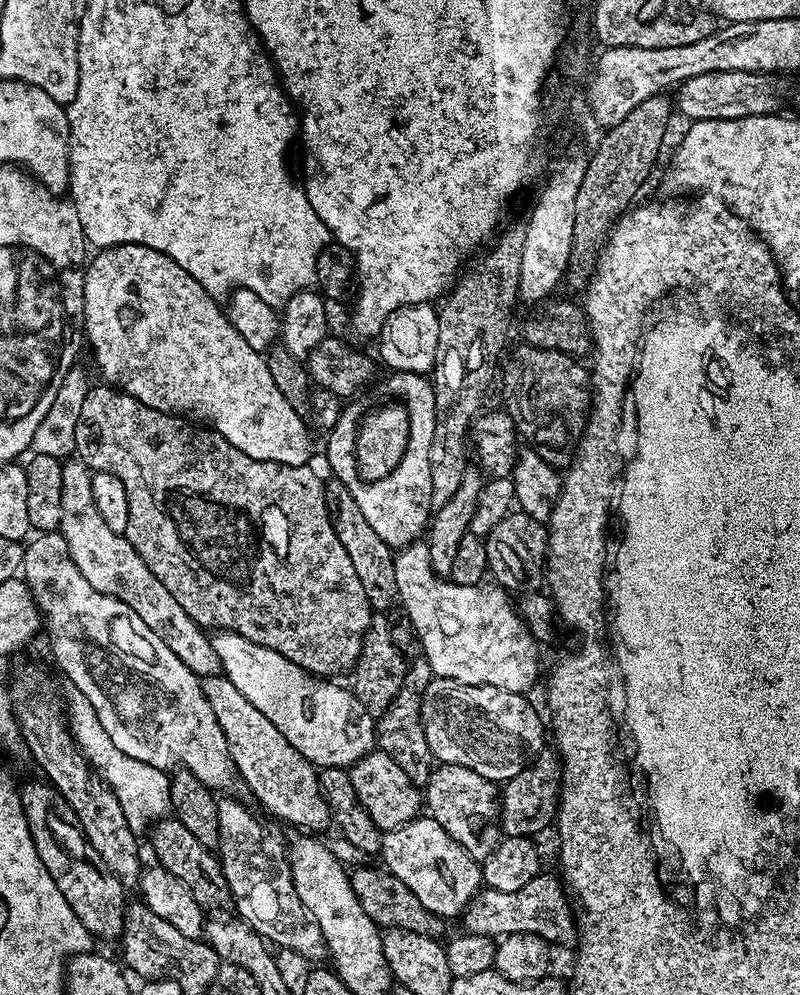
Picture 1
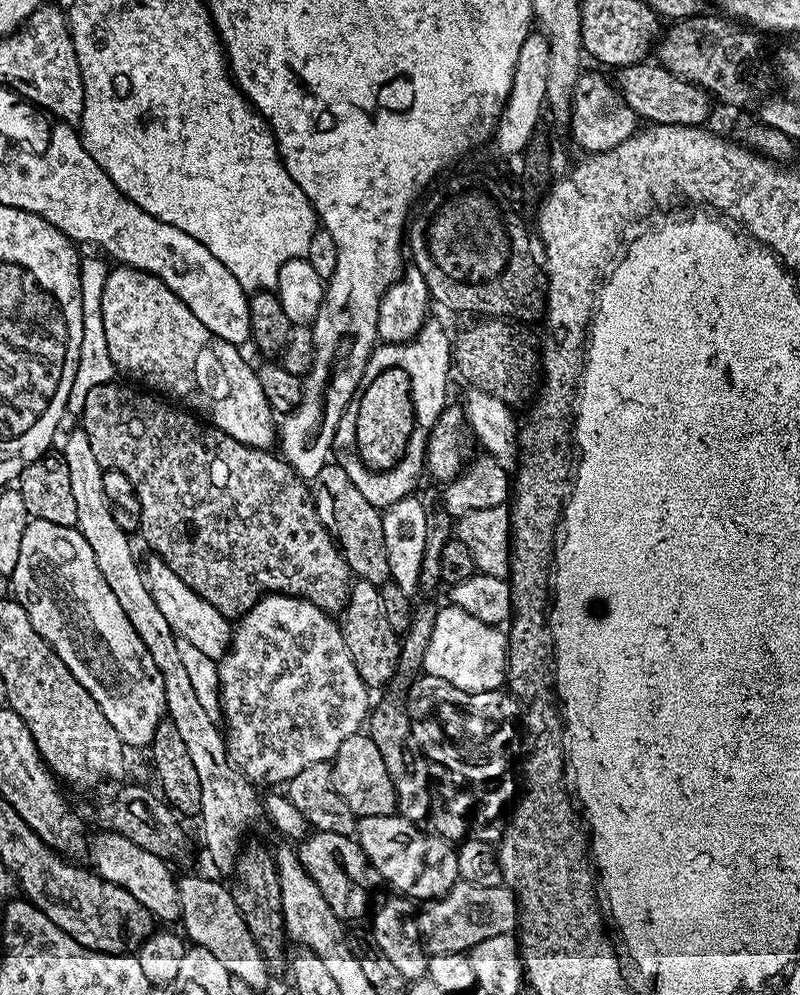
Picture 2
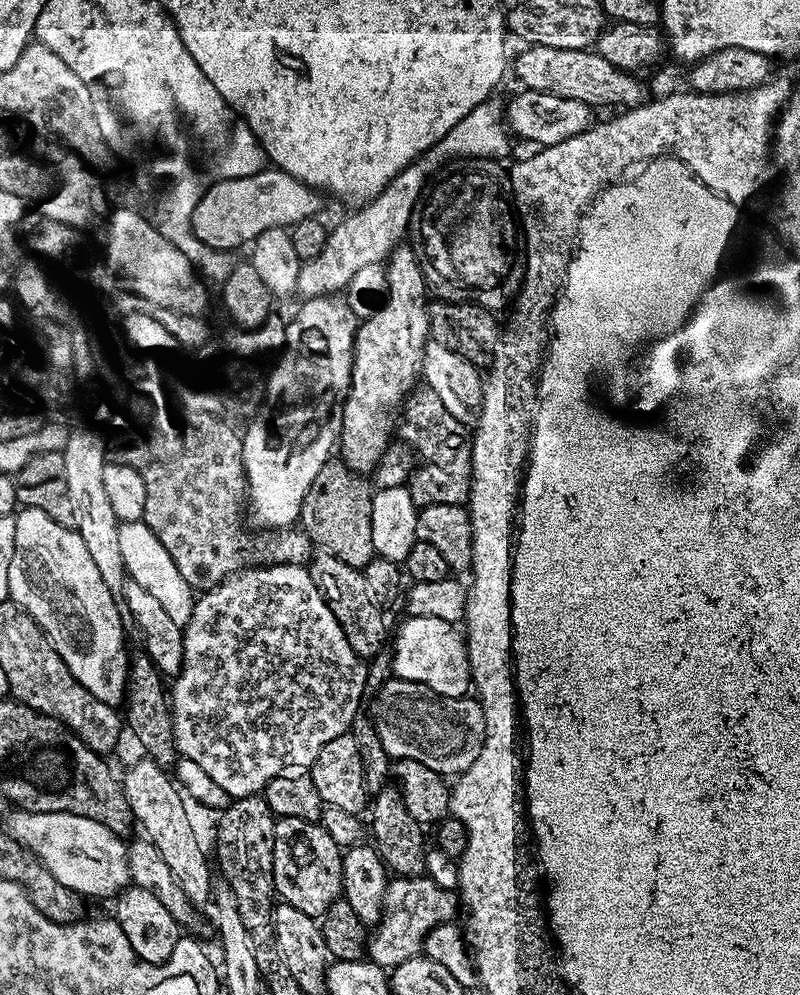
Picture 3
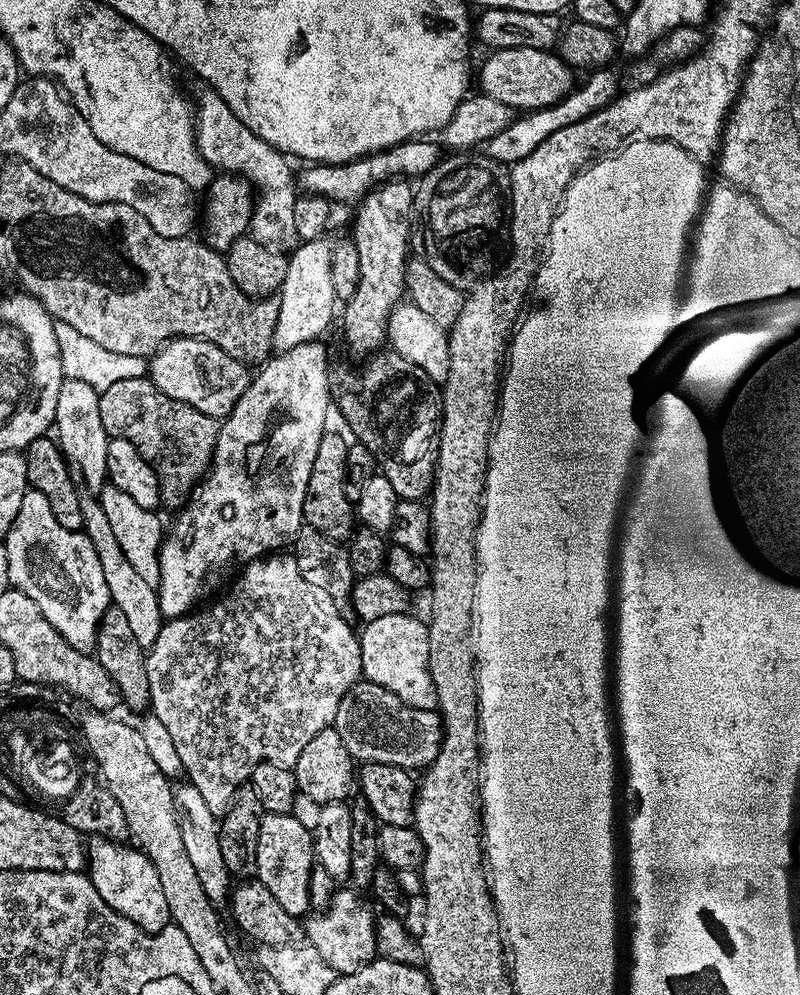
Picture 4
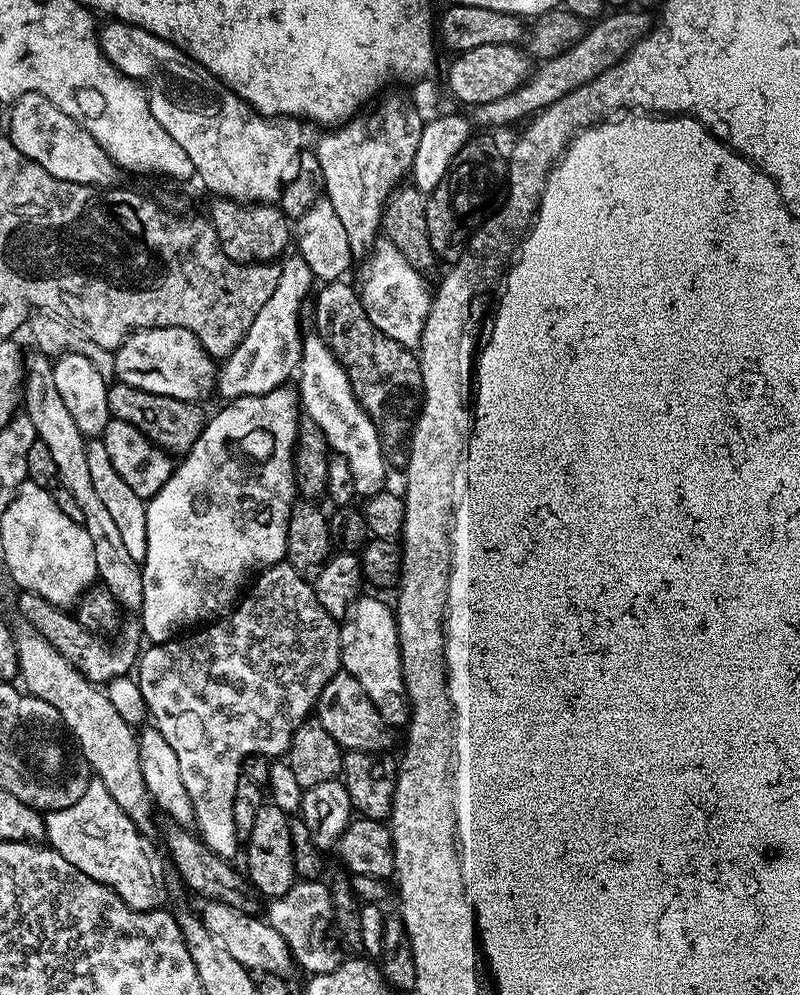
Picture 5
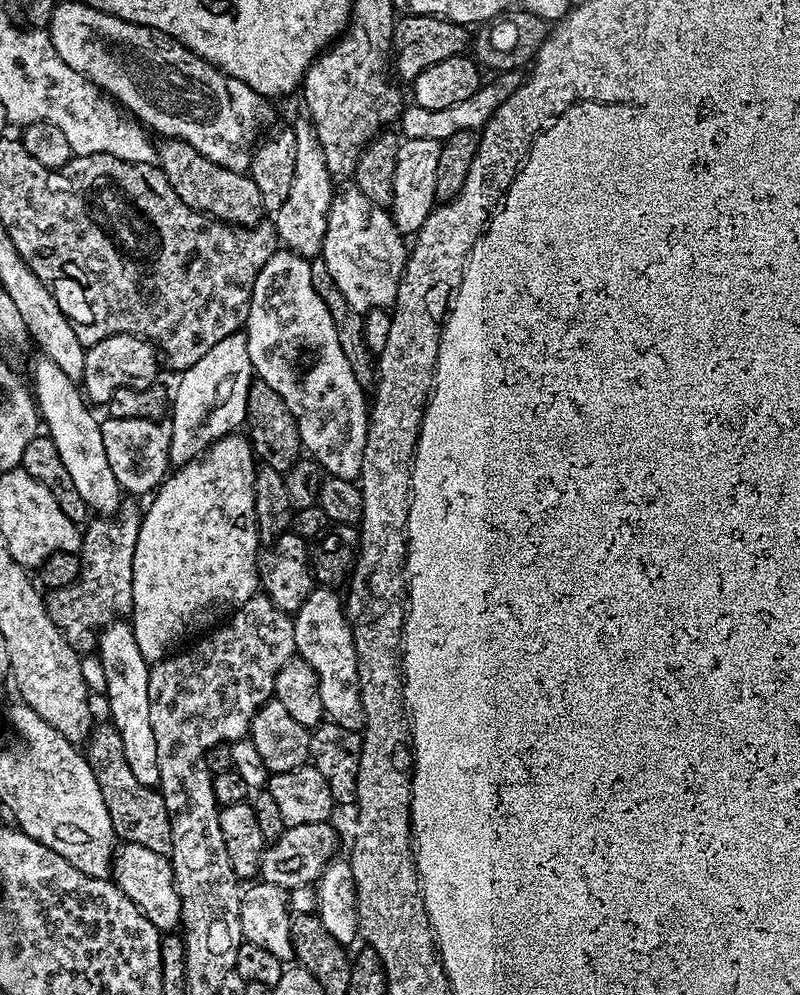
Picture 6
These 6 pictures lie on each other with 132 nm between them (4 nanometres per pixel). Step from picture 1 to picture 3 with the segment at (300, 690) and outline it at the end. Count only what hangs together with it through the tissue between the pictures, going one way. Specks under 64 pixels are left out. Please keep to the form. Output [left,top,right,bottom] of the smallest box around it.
[118,520,197,626]

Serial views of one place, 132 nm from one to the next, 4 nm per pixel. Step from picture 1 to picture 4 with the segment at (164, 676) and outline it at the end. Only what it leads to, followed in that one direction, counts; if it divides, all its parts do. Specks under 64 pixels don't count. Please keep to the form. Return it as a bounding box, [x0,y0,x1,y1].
[2,490,112,653]

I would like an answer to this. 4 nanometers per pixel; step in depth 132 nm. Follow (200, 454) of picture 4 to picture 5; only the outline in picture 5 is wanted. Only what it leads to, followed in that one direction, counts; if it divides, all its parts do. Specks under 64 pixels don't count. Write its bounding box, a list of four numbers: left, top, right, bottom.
[108,382,202,454]

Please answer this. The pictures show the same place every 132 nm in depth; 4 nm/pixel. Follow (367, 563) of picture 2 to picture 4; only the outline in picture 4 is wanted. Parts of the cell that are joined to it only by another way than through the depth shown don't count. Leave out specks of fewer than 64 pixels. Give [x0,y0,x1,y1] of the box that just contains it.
[303,430,356,541]

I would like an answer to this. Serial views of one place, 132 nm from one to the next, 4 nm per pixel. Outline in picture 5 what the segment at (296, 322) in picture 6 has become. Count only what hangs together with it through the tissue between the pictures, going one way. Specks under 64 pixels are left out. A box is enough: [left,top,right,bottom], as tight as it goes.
[298,338,388,497]

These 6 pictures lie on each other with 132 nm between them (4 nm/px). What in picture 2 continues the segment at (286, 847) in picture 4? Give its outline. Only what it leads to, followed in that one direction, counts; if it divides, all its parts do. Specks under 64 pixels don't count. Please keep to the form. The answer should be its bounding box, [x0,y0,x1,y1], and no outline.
[298,831,378,922]

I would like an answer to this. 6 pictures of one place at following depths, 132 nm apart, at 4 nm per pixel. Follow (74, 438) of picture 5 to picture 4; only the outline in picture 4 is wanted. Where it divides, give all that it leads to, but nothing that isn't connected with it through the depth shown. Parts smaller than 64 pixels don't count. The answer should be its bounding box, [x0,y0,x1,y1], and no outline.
[80,496,162,650]

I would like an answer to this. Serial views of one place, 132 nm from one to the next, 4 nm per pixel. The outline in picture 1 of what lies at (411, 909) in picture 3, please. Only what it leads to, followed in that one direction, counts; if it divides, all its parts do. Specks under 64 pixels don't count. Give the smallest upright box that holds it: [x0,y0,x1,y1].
[462,874,578,944]

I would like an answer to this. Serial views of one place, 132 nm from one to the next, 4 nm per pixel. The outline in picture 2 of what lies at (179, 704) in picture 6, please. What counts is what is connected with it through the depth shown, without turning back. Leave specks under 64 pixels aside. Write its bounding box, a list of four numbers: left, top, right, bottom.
[217,592,372,785]

